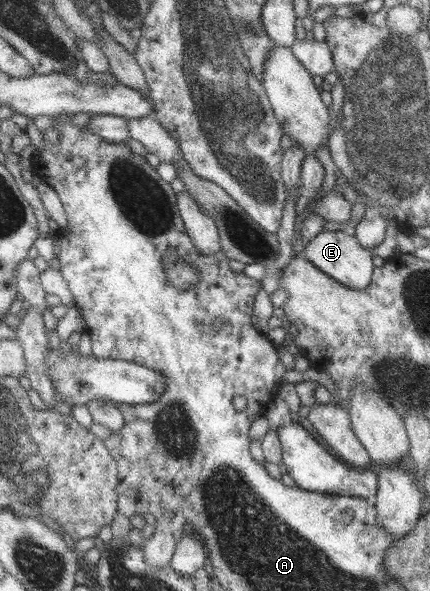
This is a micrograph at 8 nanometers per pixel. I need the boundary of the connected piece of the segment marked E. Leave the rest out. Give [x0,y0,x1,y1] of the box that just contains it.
[301,218,404,291]

